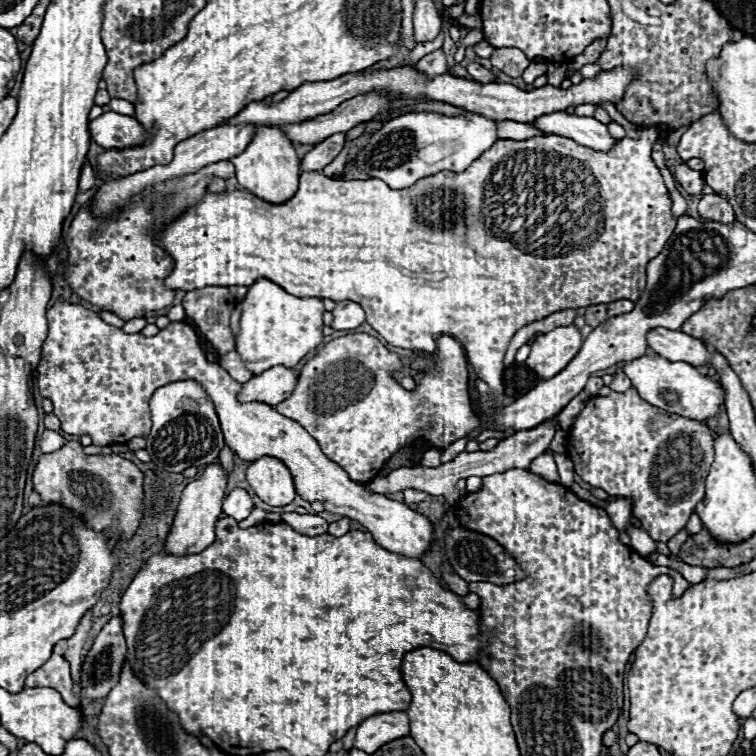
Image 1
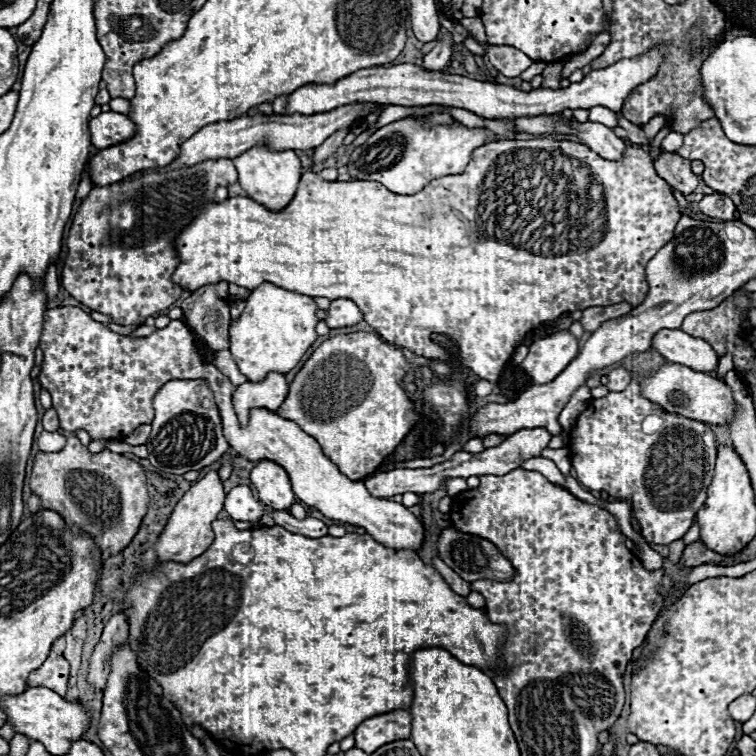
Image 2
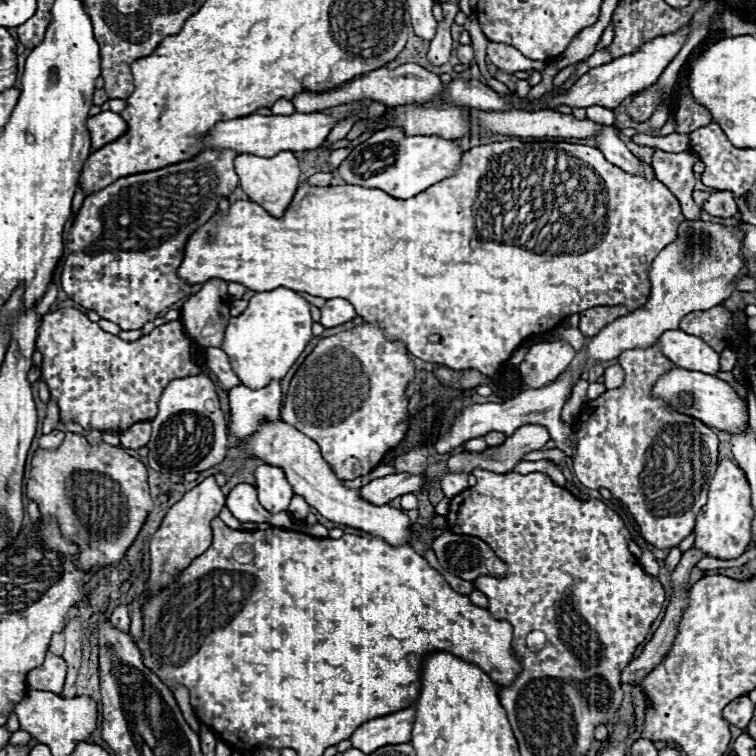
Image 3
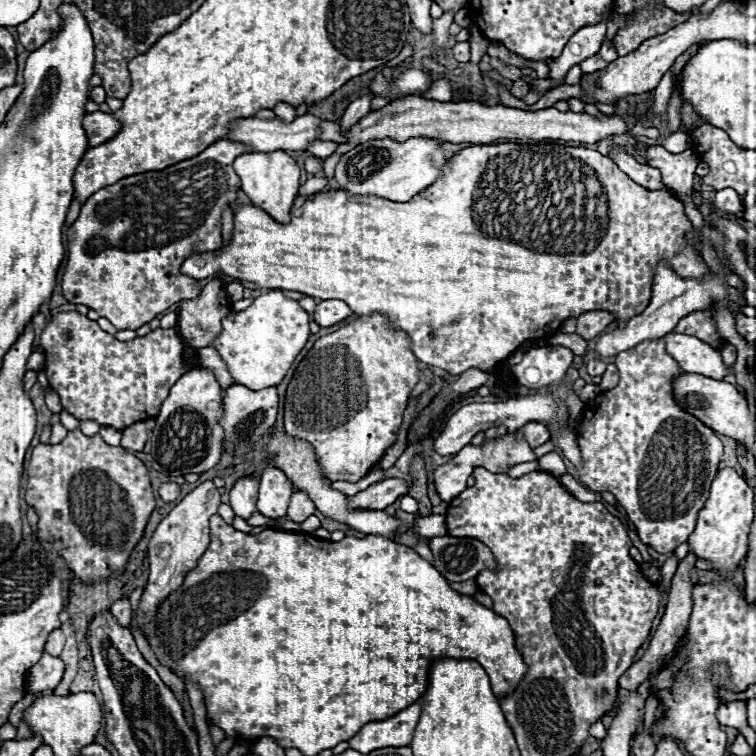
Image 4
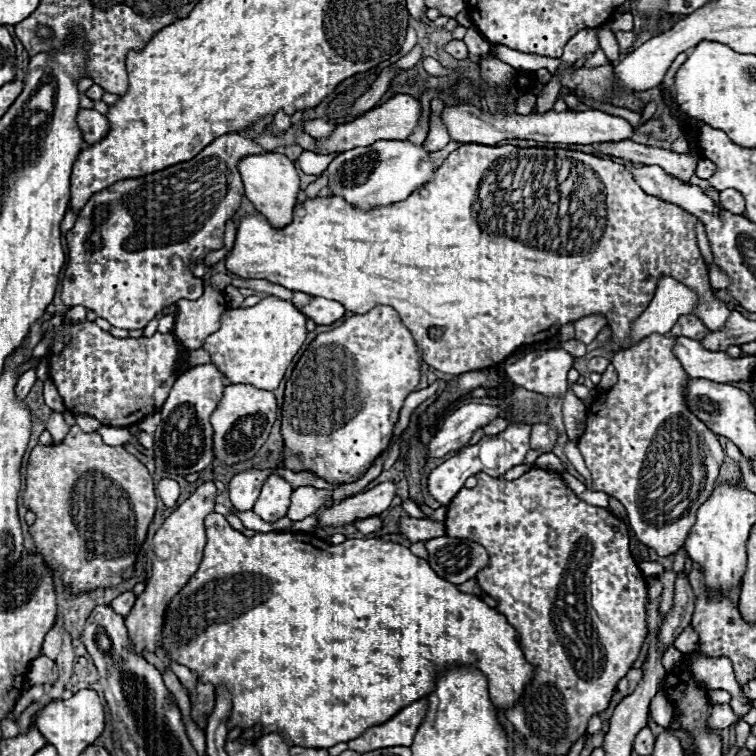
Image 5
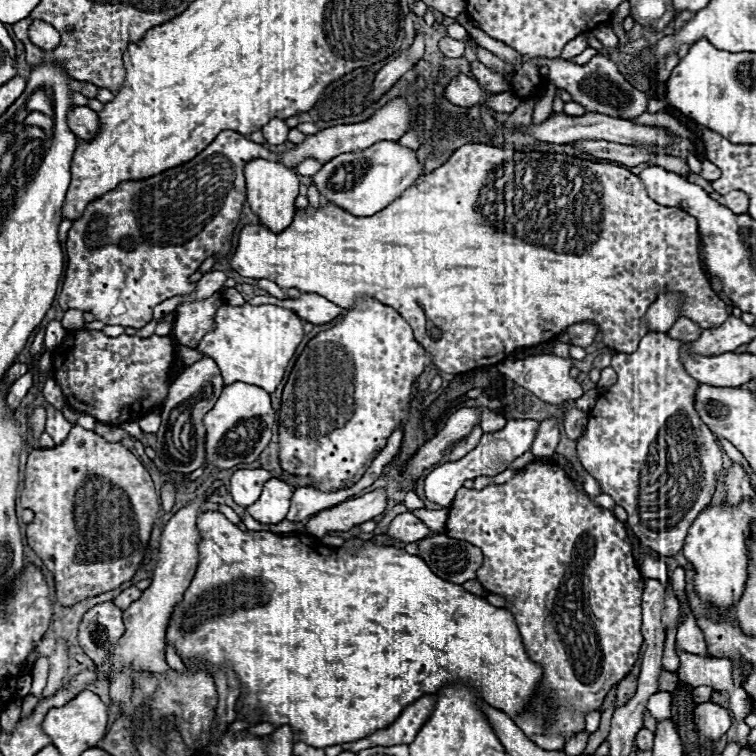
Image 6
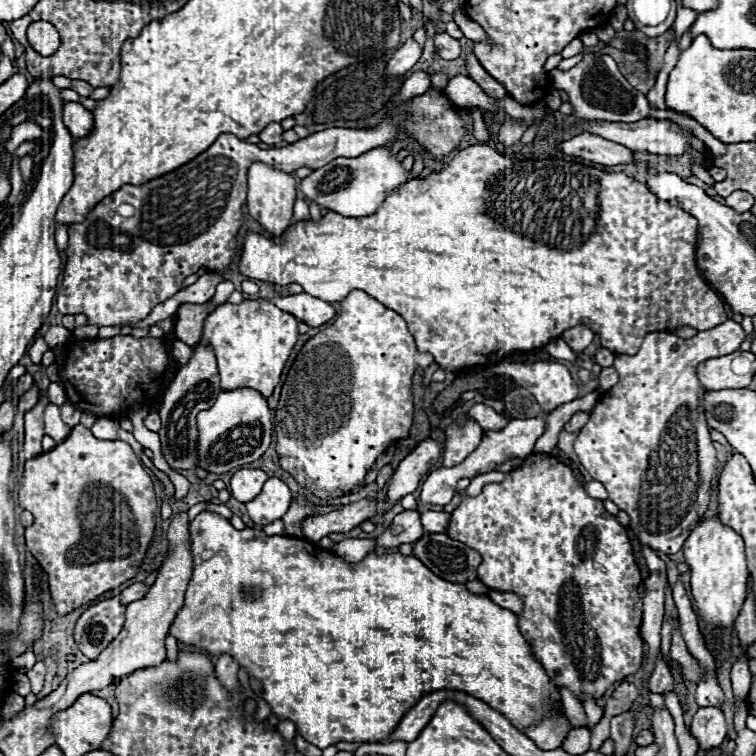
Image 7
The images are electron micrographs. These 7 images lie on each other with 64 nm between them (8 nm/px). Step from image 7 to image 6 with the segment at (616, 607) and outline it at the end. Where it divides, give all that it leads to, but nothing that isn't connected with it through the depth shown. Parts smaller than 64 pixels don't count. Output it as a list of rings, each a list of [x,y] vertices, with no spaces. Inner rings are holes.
[[[532,462],[528,464],[524,470],[520,470],[510,482],[504,482],[504,484],[488,484],[486,488],[482,490],[468,490],[468,488],[460,488],[452,506],[450,506],[450,514],[448,514],[448,522],[446,522],[446,534],[450,538],[458,538],[458,540],[466,540],[478,548],[482,548],[484,552],[484,564],[482,568],[478,570],[478,582],[492,594],[500,594],[504,596],[510,606],[506,606],[506,610],[514,616],[514,622],[520,630],[520,636],[522,636],[522,642],[524,642],[524,648],[526,648],[526,654],[542,666],[544,670],[544,676],[540,678],[540,684],[532,696],[532,700],[528,702],[528,708],[520,714],[520,716],[514,716],[514,722],[516,726],[536,744],[540,746],[542,750],[564,750],[566,742],[576,736],[578,732],[584,730],[584,718],[588,712],[592,710],[600,710],[606,694],[610,692],[610,688],[614,684],[618,684],[626,674],[632,672],[636,660],[638,660],[638,652],[640,652],[640,646],[642,646],[642,610],[640,610],[640,604],[642,604],[642,592],[644,592],[644,580],[636,568],[636,562],[634,562],[634,556],[632,556],[632,548],[630,548],[630,540],[628,540],[628,532],[626,532],[626,526],[624,522],[620,522],[610,510],[604,510],[600,506],[594,506],[582,492],[578,492],[574,486],[572,486],[572,480],[568,478],[568,474],[556,466],[556,464],[548,464],[548,462]]]

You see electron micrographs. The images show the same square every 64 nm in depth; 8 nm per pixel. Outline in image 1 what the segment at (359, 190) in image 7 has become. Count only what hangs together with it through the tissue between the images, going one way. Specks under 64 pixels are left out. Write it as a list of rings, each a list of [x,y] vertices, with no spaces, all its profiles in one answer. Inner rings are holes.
[[[462,110],[458,116],[446,116],[436,112],[410,112],[386,122],[372,134],[370,142],[358,152],[356,168],[370,178],[384,180],[390,188],[408,188],[418,178],[434,176],[442,170],[462,172],[484,154],[498,138],[496,120],[480,116],[470,110]]]

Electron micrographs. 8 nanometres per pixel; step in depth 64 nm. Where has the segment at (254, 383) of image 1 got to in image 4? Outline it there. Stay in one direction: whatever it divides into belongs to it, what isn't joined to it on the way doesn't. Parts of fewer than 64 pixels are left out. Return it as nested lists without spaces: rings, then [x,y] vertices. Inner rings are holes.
[[[234,384],[226,390],[224,398],[224,418],[220,420],[224,428],[224,452],[228,454],[248,454],[254,446],[266,436],[266,432],[274,426],[278,416],[278,392],[276,386],[264,390],[250,390],[242,384]]]

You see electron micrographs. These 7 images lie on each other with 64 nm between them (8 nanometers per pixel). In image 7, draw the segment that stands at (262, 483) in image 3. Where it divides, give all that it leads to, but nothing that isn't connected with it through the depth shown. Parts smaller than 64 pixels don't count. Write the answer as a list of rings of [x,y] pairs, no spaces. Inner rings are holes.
[[[268,478],[262,492],[252,502],[248,502],[246,508],[254,524],[266,526],[270,522],[282,520],[282,516],[290,508],[290,502],[292,502],[290,488],[278,478]]]

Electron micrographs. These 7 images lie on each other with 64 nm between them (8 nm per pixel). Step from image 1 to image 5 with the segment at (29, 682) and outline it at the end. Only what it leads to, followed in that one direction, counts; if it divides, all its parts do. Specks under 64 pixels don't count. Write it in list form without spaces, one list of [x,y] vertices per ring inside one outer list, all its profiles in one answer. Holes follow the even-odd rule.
[[[38,656],[32,664],[30,664],[30,670],[26,674],[30,686],[50,686],[56,682],[58,678],[58,666],[54,660],[46,658],[46,656]]]

